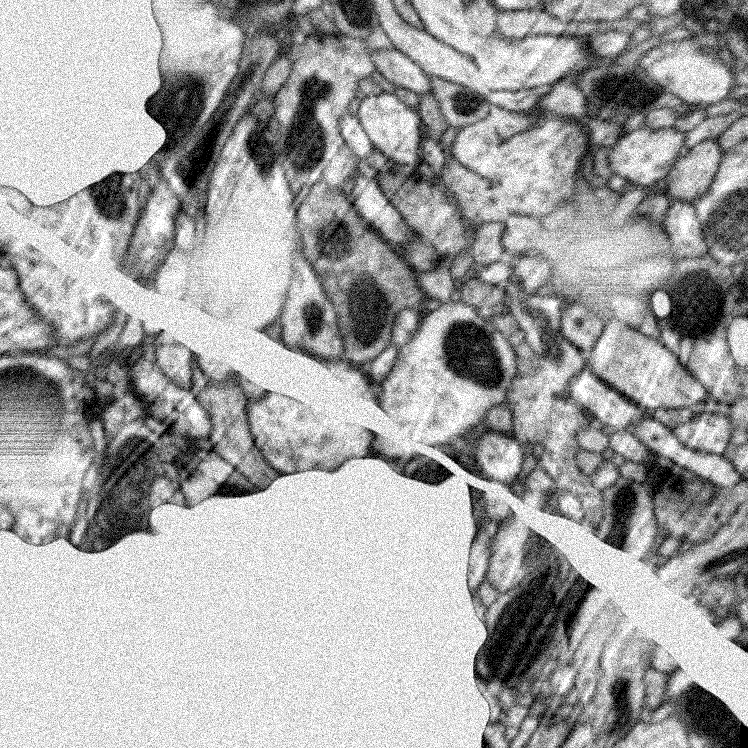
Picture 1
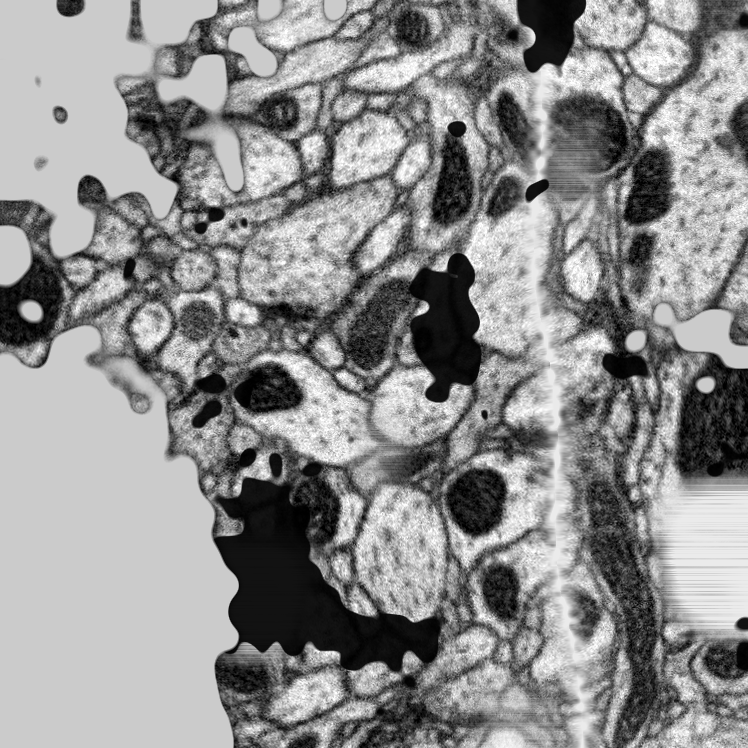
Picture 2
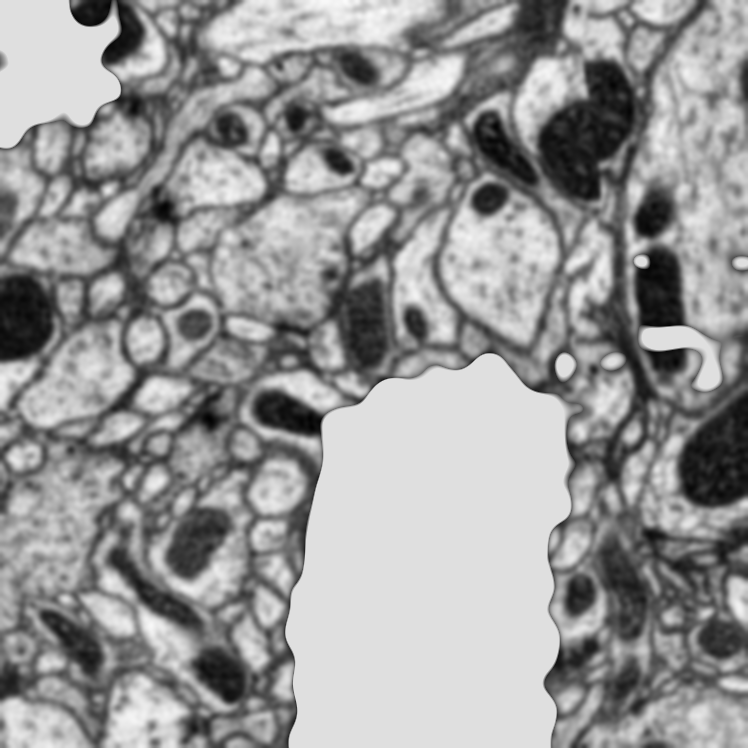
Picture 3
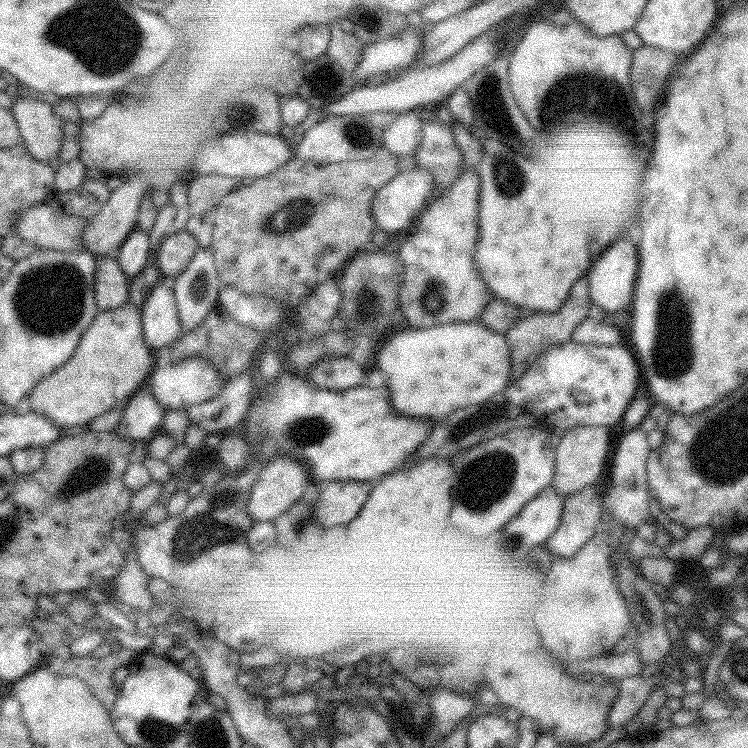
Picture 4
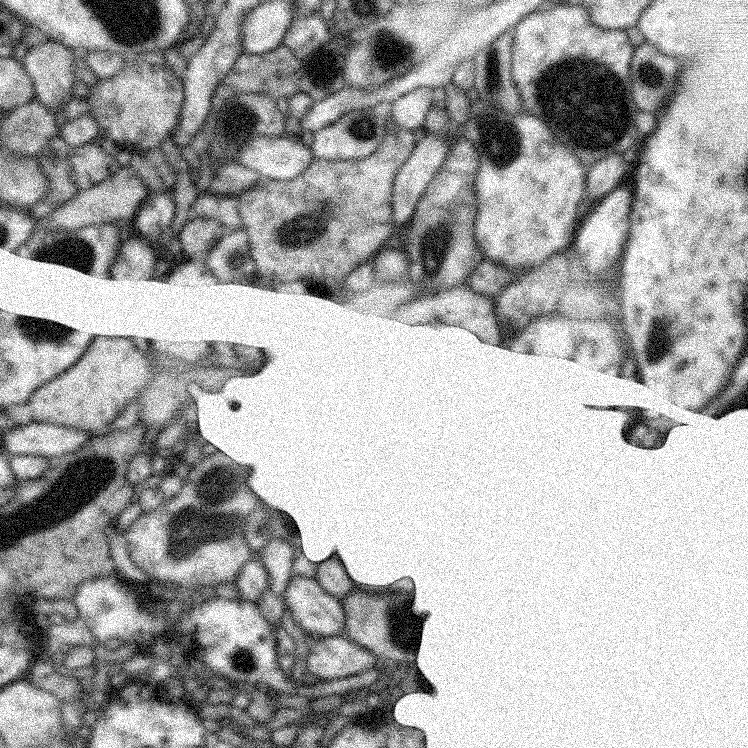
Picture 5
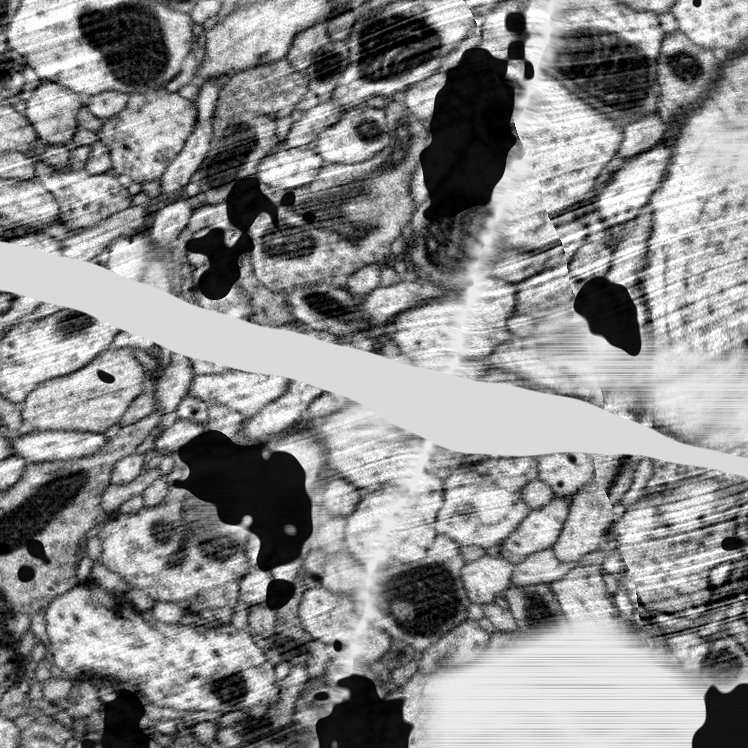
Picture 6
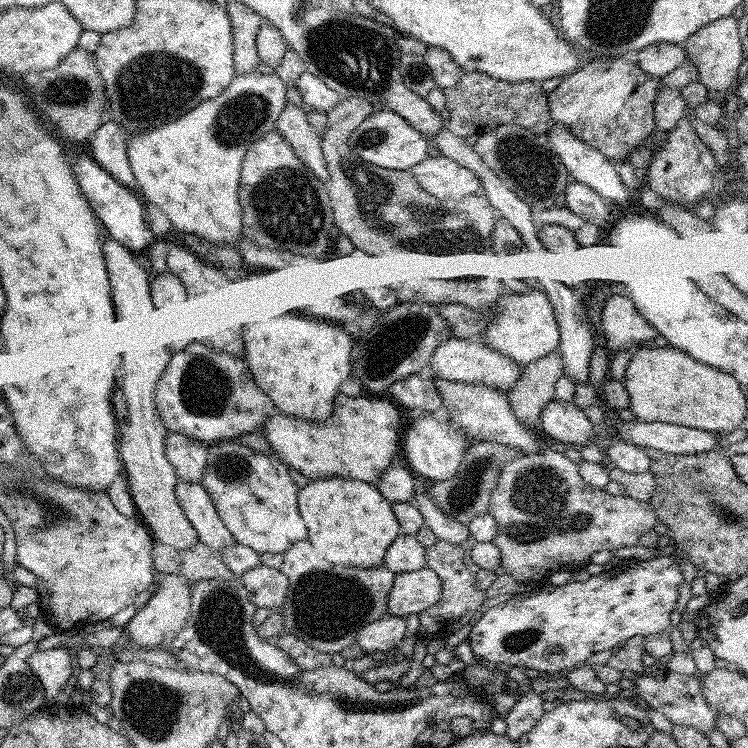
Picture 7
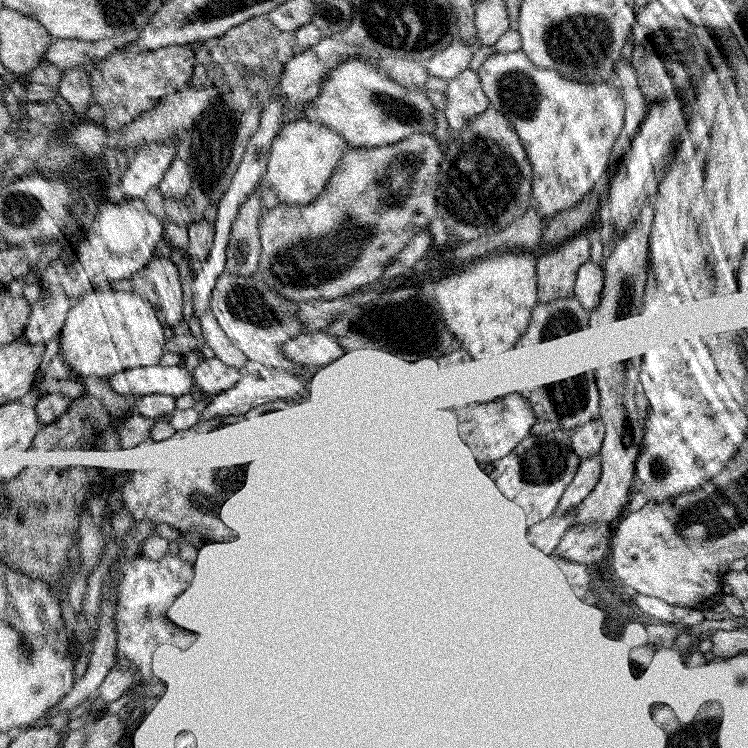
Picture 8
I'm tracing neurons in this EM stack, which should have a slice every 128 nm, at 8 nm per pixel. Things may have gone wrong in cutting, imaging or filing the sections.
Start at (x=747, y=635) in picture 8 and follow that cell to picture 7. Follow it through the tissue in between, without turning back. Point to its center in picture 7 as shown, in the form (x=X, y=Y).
(x=53, y=668)

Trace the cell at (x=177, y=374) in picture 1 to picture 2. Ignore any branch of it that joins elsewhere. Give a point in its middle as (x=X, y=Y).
(x=554, y=327)

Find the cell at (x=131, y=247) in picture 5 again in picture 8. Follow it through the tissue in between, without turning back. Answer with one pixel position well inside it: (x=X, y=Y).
(x=162, y=288)

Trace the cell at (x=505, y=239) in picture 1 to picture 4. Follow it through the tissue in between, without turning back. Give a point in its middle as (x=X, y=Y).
(x=177, y=252)

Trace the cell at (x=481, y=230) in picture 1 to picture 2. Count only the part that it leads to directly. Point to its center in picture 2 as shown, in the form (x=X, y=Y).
(x=228, y=258)

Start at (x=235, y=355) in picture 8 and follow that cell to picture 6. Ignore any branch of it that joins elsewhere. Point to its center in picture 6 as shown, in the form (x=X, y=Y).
(x=224, y=423)

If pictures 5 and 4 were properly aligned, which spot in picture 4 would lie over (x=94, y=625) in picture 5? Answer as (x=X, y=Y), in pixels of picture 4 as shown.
(x=106, y=611)

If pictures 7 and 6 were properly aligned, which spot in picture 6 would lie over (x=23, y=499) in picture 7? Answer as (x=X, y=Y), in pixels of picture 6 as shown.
(x=733, y=486)

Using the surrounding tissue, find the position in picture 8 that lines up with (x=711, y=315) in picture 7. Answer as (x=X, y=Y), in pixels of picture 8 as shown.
(x=84, y=248)

